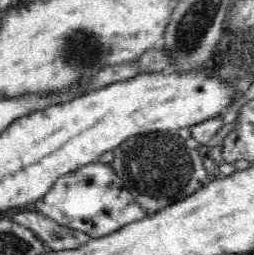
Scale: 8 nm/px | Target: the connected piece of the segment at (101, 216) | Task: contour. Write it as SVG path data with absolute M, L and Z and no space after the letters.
M98 161L58 178L54 187L34 203L43 216L94 239L109 236L126 224L144 220L148 216L147 210L136 203L124 182L112 171L111 164Z

